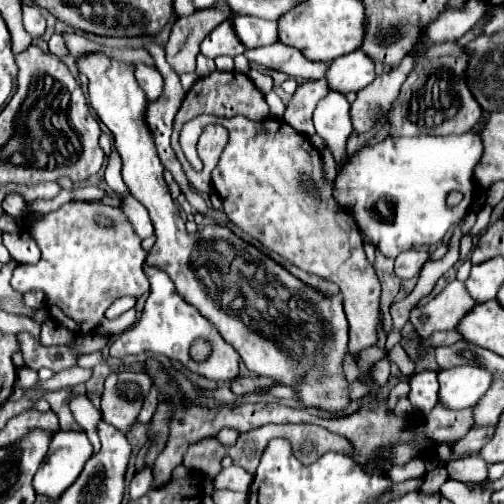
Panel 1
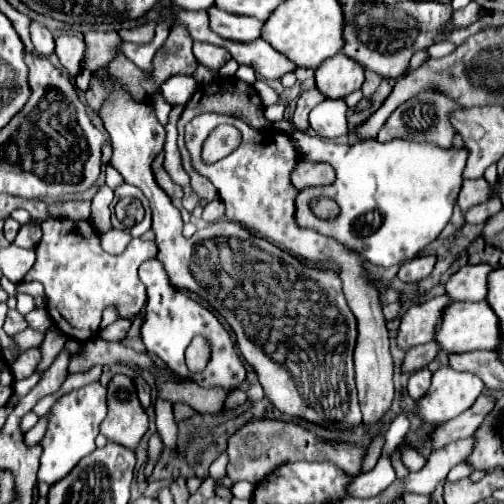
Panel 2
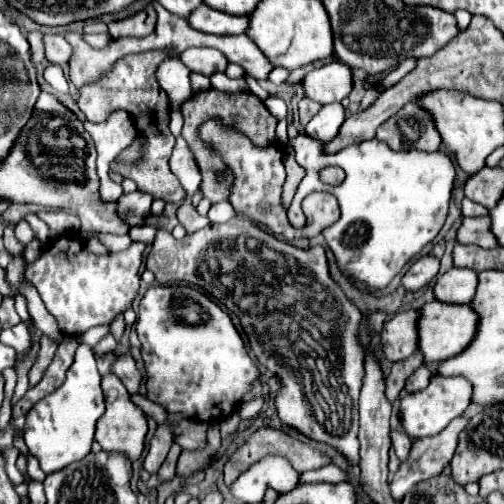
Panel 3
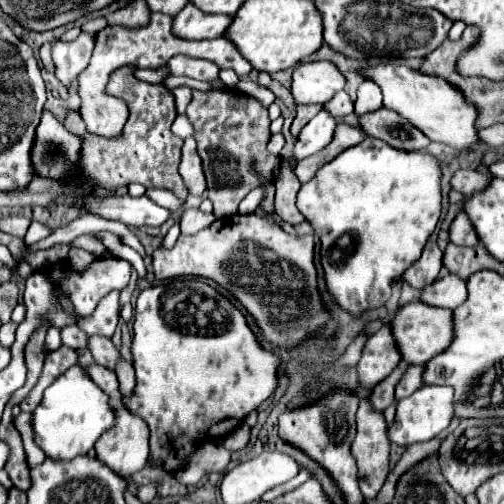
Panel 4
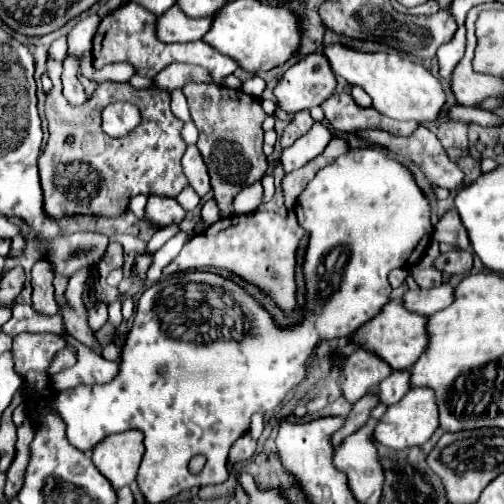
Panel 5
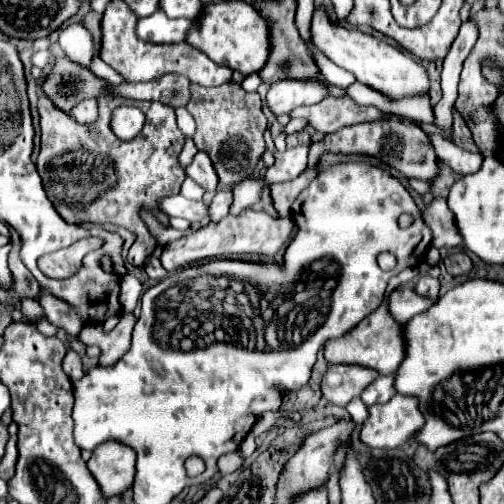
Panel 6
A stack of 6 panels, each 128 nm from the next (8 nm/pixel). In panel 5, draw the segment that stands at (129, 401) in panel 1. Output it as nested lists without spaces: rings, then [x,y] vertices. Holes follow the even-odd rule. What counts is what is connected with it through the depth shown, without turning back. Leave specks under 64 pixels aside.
[[[74,344],[78,350],[78,362],[72,368],[66,368],[58,372],[52,378],[52,386],[56,390],[78,386],[82,382],[94,382],[94,384],[106,384],[118,374],[118,364],[108,362],[102,356],[92,356],[92,350],[88,350],[82,344]],[[126,430],[112,434],[96,444],[92,462],[116,490],[130,486],[136,480],[136,472],[144,456],[142,440],[144,434],[140,430]]]

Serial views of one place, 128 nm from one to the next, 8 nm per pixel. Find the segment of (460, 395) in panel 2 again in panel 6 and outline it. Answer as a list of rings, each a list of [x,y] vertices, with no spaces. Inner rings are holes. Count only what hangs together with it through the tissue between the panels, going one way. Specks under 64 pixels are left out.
[[[396,394],[386,404],[370,406],[370,416],[360,428],[360,438],[370,448],[398,448],[424,426],[416,396]]]

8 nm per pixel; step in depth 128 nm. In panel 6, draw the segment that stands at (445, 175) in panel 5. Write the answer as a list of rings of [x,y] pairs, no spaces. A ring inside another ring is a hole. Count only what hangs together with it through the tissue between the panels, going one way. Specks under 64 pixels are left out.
[[[384,120],[364,122],[364,124],[348,126],[334,134],[328,134],[324,138],[324,142],[312,144],[310,156],[308,156],[308,166],[316,166],[320,162],[320,158],[328,152],[368,154],[368,156],[378,158],[382,164],[388,164],[388,166],[400,170],[408,178],[418,178],[424,182],[434,182],[438,176],[438,170],[440,170],[438,156],[434,152],[430,138],[426,136],[426,132],[422,128],[418,128],[416,124],[404,124],[404,122],[384,122]]]

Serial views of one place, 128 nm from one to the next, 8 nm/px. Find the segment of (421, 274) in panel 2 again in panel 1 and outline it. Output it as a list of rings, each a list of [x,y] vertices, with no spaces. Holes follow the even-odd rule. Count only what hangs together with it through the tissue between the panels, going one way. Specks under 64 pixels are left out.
[[[446,244],[438,245],[432,253],[424,252],[424,250],[406,250],[396,258],[396,276],[402,280],[414,278],[422,270],[424,262],[439,260],[446,252]]]

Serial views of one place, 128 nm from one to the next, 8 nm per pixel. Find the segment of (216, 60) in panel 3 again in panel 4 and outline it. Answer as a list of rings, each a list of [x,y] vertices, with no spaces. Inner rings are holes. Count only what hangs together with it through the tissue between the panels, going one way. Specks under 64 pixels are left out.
[[[178,54],[172,60],[168,60],[168,66],[174,76],[188,76],[196,80],[216,80],[220,72],[220,68],[214,62],[184,56],[184,54]]]

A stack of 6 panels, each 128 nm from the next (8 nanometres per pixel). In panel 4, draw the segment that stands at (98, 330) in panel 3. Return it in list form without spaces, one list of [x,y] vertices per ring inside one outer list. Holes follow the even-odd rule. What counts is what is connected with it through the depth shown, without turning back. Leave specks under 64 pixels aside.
[[[68,326],[62,330],[62,342],[70,348],[82,350],[88,346],[88,334],[82,332],[78,326]]]

